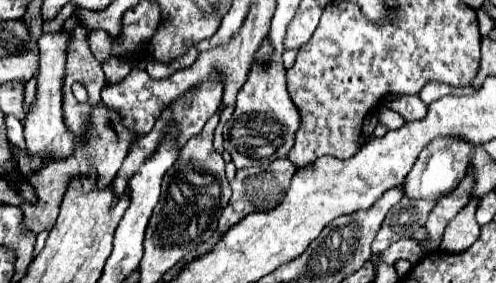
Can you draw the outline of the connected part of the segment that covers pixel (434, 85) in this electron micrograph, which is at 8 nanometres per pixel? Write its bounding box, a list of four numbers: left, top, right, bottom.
[419,82,473,106]

